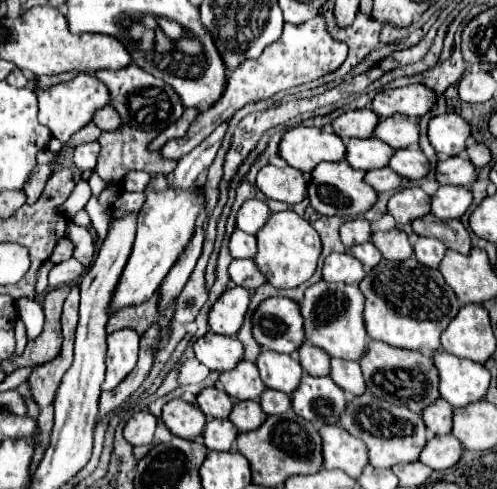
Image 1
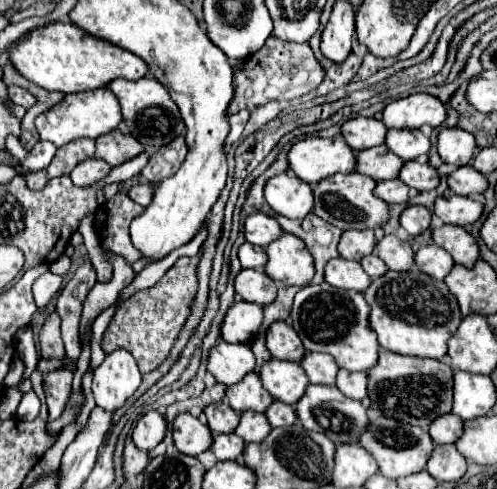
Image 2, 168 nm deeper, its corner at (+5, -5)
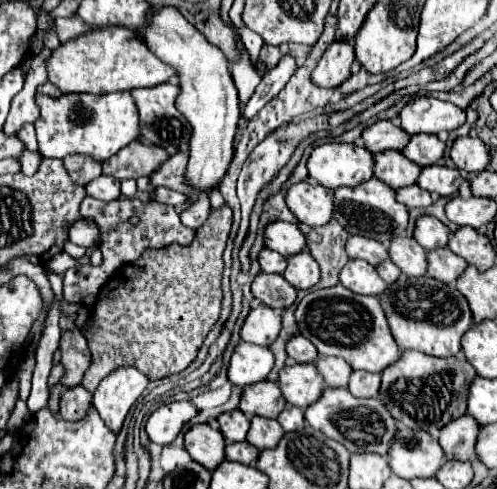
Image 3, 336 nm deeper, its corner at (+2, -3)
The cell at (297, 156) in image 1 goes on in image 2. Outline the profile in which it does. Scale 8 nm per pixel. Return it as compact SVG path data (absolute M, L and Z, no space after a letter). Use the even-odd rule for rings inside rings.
M307 136L305 140L299 140L291 146L291 150L287 152L287 160L289 160L289 168L295 172L295 176L299 176L307 184L317 184L319 180L323 180L331 174L337 174L337 172L347 174L347 172L355 170L355 152L345 144L343 138L341 138L341 142L337 142L337 140Z

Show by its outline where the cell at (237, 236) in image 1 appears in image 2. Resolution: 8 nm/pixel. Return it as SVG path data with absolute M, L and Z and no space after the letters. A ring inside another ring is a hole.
M243 242L239 246L239 262L243 268L261 268L263 262L267 260L267 254L261 246L255 246L255 244L249 244L249 242Z

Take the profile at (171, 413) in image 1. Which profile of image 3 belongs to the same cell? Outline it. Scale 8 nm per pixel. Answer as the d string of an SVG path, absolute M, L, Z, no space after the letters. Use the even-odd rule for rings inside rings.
M208 424L192 426L184 436L184 446L188 454L210 472L216 470L226 458L224 436L218 430L212 430Z

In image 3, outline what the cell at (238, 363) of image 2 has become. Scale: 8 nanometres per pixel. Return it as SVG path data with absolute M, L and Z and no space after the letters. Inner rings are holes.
M242 342L230 360L228 380L236 386L248 386L260 380L266 380L274 366L274 354L268 346L254 346Z

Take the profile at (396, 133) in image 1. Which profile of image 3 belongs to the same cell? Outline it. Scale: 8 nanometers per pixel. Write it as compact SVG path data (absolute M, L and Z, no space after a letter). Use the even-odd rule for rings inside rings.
M418 134L410 138L410 144L404 148L404 156L414 160L418 166L432 166L438 164L444 156L446 144L434 134Z

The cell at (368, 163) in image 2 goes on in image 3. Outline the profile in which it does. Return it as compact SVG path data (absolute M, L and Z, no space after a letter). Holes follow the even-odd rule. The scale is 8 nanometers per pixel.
M380 152L380 154L376 154L374 176L378 180L386 182L394 190L416 184L420 170L422 168L418 164L414 164L412 160L406 160L406 156L402 152Z

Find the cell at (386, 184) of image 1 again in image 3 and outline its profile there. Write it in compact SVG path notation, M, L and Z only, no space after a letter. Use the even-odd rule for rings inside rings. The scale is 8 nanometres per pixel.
M410 186L410 188L400 188L396 190L398 202L402 202L406 208L426 208L432 204L432 196L430 192L422 190L420 186Z

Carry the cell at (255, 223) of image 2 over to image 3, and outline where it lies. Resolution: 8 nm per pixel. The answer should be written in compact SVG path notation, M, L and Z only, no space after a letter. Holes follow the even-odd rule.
M272 224L264 232L266 248L280 252L282 256L292 256L308 248L304 234L296 224Z

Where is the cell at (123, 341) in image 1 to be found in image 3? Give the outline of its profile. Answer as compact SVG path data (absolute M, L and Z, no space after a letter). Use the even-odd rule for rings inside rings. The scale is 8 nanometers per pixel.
M132 366L114 370L98 384L94 392L94 408L114 434L120 432L128 410L140 398L146 386L148 378Z

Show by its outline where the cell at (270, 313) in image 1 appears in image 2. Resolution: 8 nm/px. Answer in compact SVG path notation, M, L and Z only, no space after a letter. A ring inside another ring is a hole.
M277 320L269 326L265 342L267 342L271 356L275 356L279 360L301 362L301 358L305 354L305 348L303 348L297 332L285 320Z

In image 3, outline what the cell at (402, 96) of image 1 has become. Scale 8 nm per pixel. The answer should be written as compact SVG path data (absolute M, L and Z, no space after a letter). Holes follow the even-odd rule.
M418 96L404 106L400 120L408 134L438 134L460 128L466 122L466 112L450 102Z

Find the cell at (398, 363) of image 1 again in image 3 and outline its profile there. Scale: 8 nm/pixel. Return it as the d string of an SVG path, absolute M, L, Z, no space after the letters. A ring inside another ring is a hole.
M404 350L402 360L382 372L380 398L398 422L406 424L408 428L426 430L434 434L448 422L468 412L466 402L474 378L476 370L462 354L454 358L436 358L414 350Z

